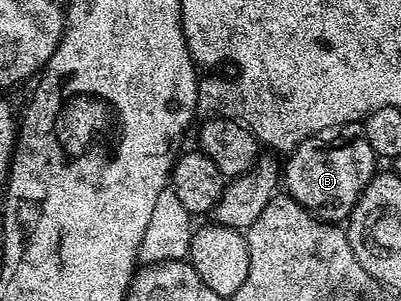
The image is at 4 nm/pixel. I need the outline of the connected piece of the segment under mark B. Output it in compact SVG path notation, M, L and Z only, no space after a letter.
M345 127L343 132L344 136L336 136L340 134L332 134L327 138L320 134L309 136L307 140L292 149L287 157L287 160L289 159L288 165L284 164L282 168L282 184L283 187L288 187L285 188L287 195L295 198L313 216L329 222L347 221L348 215L354 210L354 206L362 194L362 190L366 190L366 186L378 171L378 165L376 165L378 157L370 146L370 142L366 142L366 138L362 134L358 134L355 127Z

